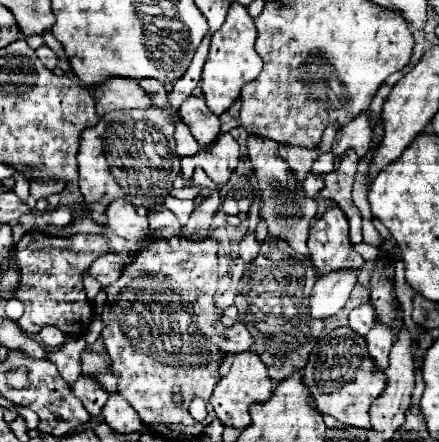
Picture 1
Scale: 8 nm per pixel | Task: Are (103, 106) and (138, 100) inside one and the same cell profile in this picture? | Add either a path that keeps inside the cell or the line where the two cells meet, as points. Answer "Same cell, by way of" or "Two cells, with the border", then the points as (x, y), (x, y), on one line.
Same cell, by way of (119, 100)

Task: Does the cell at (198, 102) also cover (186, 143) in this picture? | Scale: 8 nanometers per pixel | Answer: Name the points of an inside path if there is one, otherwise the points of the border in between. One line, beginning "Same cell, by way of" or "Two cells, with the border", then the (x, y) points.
Two cells, with the border (178, 110), (179, 115), (182, 116), (184, 122), (190, 127), (191, 133), (199, 142), (201, 149)

